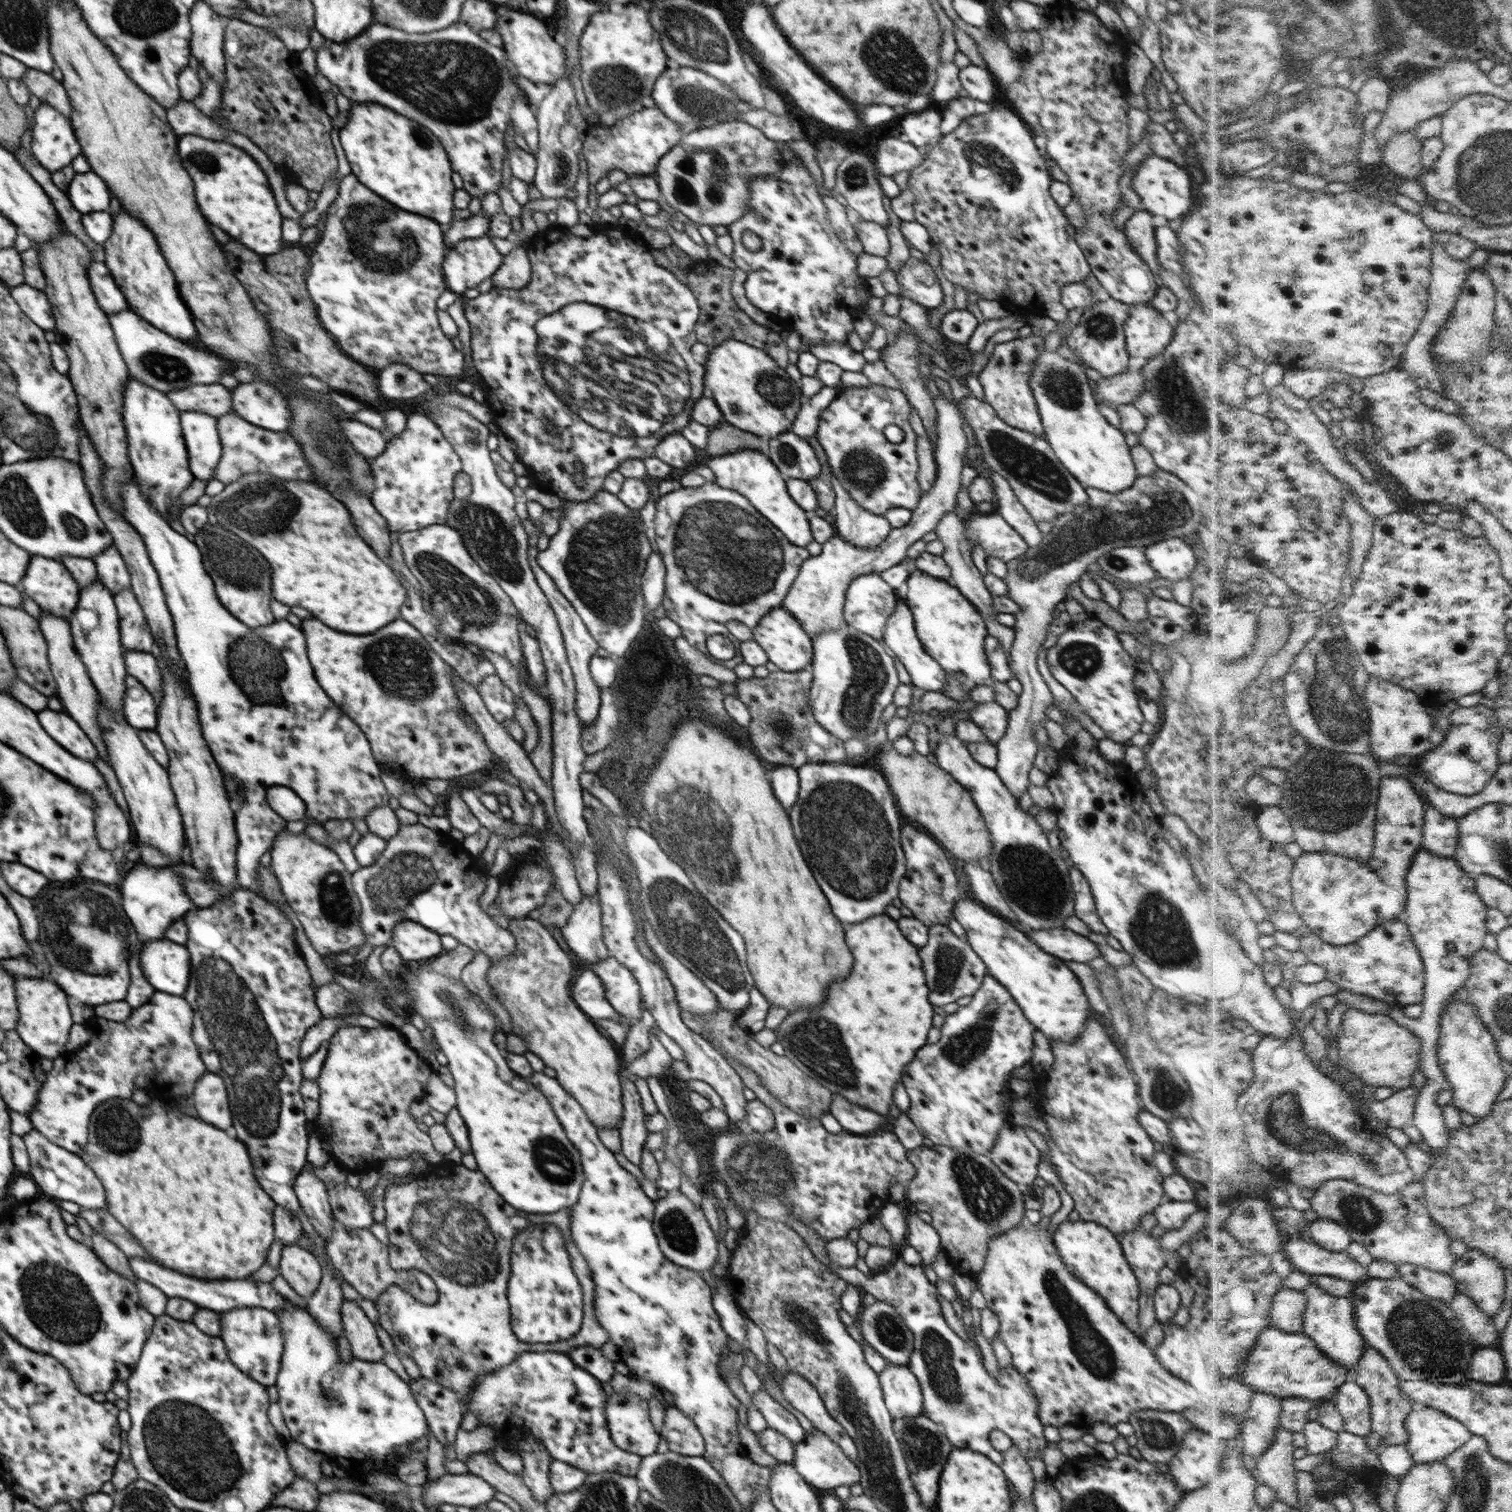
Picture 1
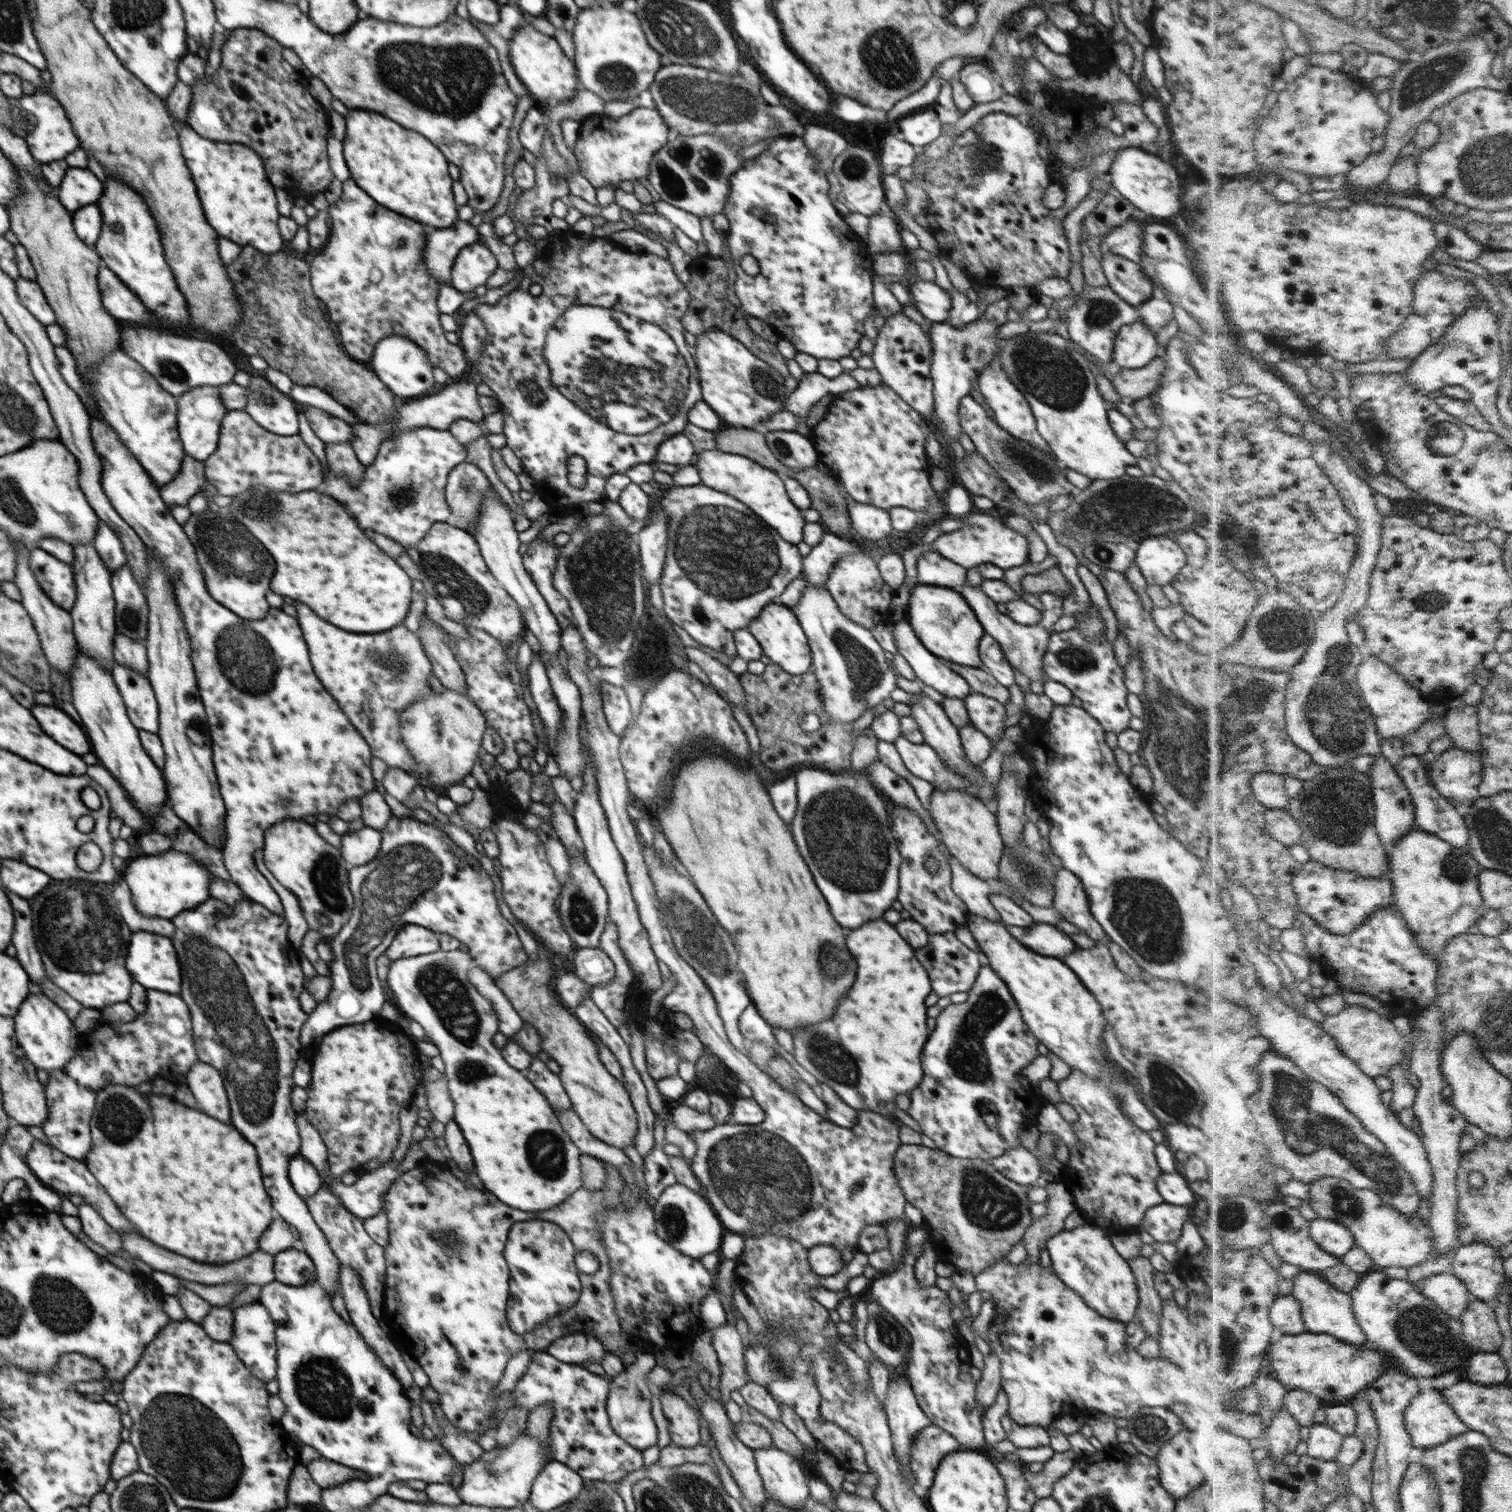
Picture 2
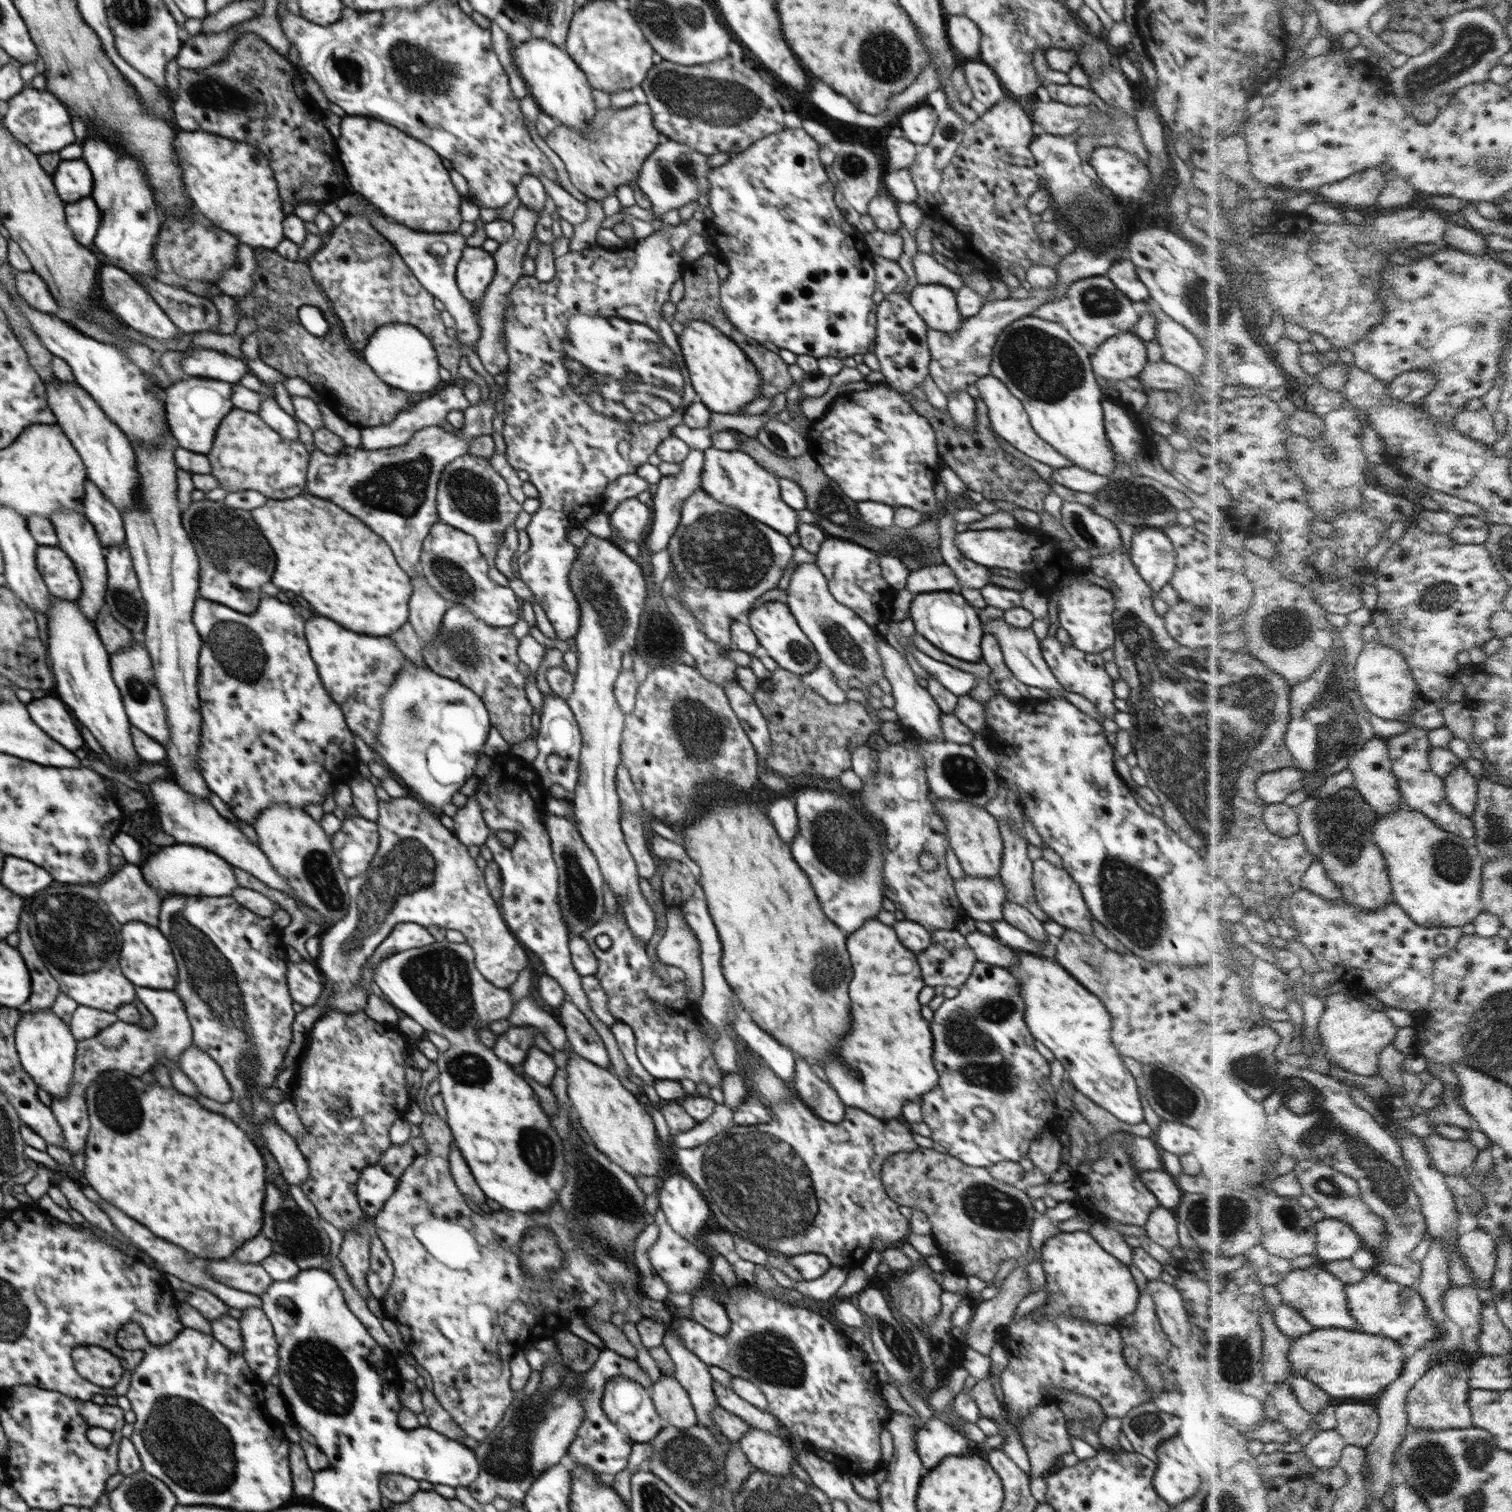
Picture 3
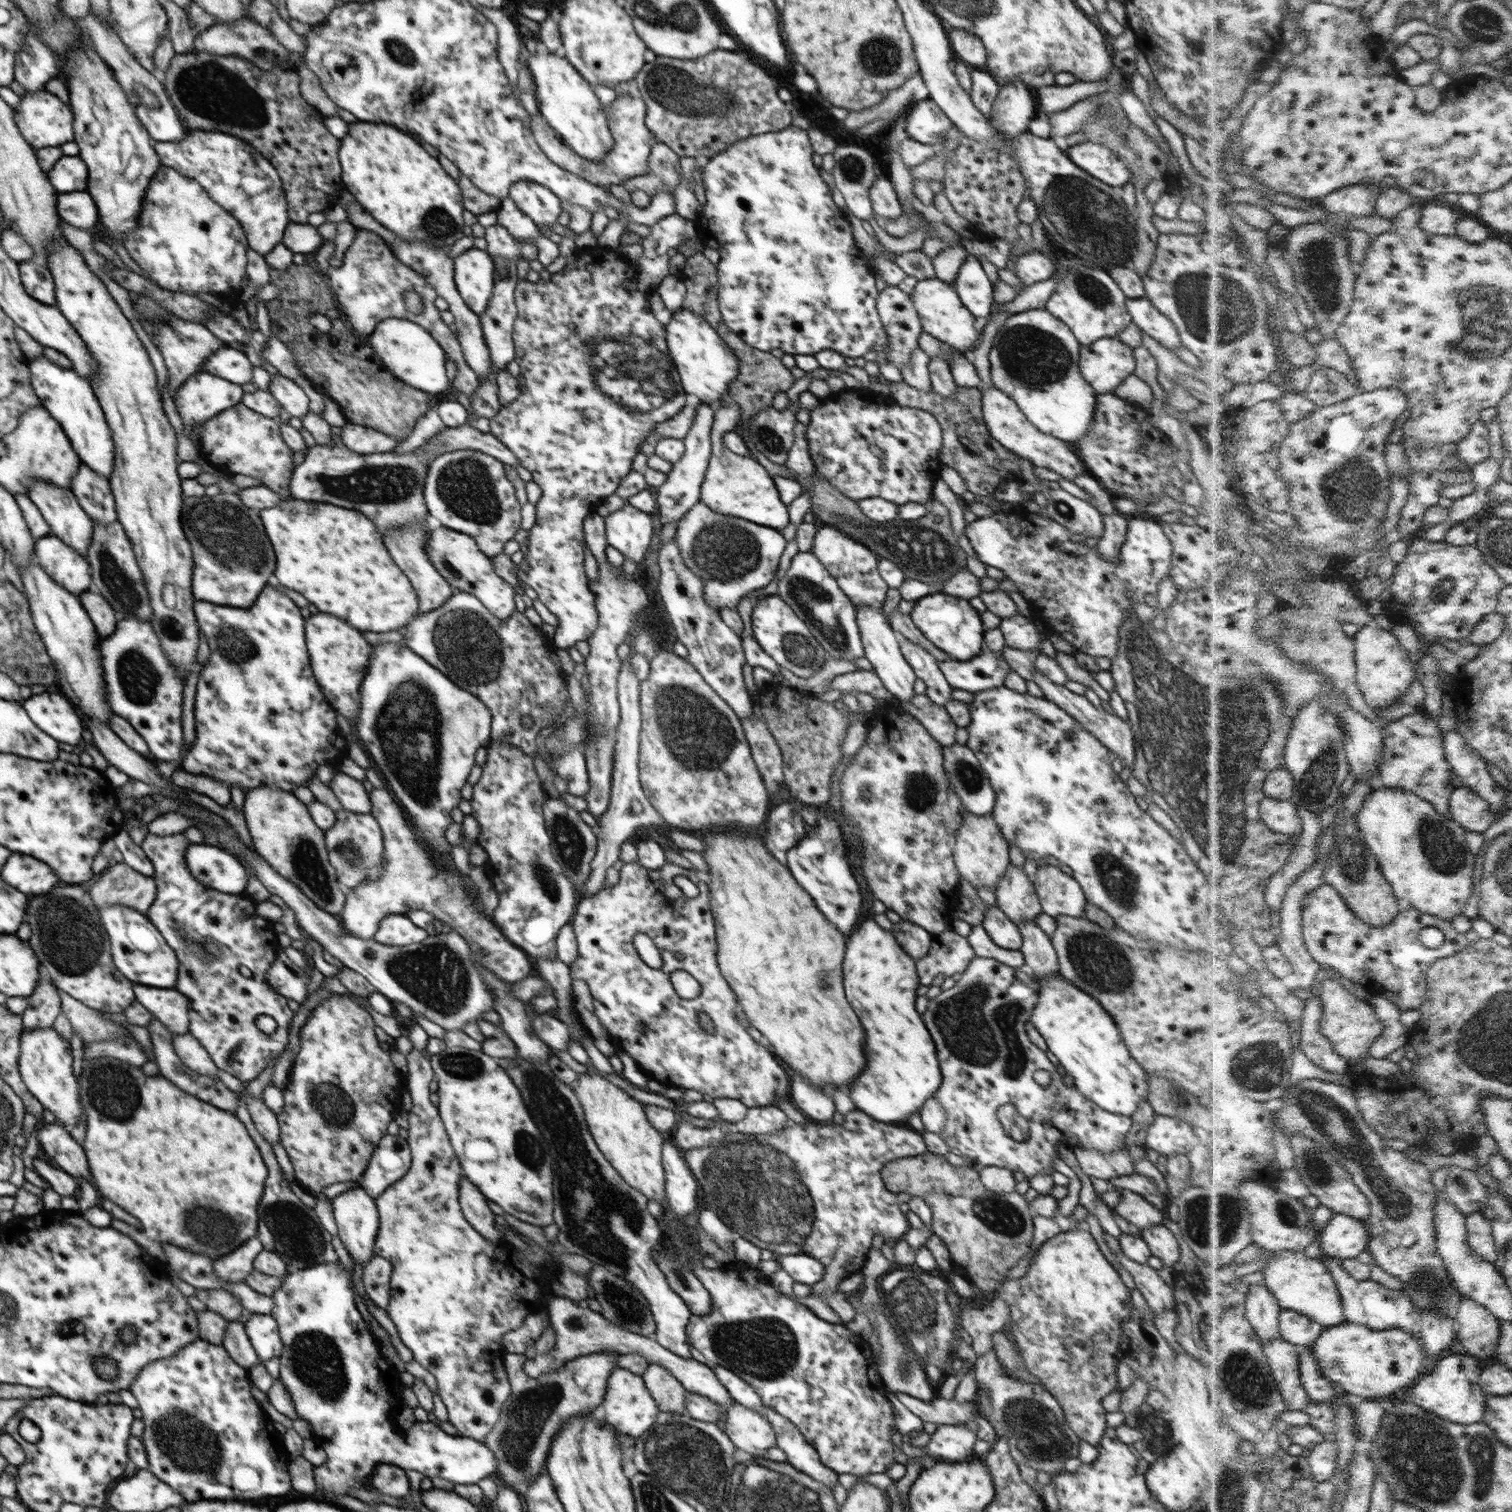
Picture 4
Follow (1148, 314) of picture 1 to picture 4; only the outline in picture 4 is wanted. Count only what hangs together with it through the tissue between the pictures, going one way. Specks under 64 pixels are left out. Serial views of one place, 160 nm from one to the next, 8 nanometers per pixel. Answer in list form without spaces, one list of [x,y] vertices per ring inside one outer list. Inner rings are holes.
[[[1116,337],[1100,338],[1092,344],[1081,345],[1079,367],[1082,376],[1093,386],[1096,394],[1110,393],[1122,381],[1133,374],[1136,359],[1132,355],[1133,348]]]

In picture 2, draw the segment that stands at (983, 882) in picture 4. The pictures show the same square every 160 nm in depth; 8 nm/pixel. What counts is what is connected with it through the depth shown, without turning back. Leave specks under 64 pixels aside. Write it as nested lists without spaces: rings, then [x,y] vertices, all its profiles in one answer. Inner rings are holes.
[[[936,789],[930,794],[929,813],[938,827],[942,837],[942,845],[948,854],[958,858],[959,863],[967,868],[974,876],[982,880],[996,879],[998,867],[1005,842],[1002,840],[999,824],[994,810],[983,803],[978,797],[966,794],[962,789]]]

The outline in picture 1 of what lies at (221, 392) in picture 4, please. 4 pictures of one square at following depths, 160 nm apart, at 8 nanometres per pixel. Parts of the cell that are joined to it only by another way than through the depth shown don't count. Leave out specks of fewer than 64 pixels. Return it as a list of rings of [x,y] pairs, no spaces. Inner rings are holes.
[[[181,412],[181,429],[186,444],[191,474],[208,483],[222,455],[217,419],[206,412]]]

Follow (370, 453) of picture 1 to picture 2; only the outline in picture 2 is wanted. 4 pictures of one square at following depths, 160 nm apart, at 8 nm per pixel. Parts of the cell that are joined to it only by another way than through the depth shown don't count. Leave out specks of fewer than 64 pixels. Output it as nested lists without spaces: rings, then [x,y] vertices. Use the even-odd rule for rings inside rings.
[[[307,406],[304,414],[316,436],[324,443],[348,442],[354,439],[354,429],[350,423],[334,417],[324,410]]]

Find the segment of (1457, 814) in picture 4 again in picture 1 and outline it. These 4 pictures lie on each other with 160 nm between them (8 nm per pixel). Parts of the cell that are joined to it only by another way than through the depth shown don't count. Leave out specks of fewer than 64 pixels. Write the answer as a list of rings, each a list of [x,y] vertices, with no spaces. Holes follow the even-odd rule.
[[[1484,704],[1460,707],[1452,714],[1450,736],[1426,754],[1420,768],[1426,780],[1444,790],[1474,796],[1481,793],[1498,774],[1503,760],[1501,744],[1508,732],[1494,708]]]

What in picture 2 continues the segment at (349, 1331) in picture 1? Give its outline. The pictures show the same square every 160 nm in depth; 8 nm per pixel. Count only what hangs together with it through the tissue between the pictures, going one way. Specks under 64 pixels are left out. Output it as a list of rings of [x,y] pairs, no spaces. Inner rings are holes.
[[[341,1263],[339,1287],[342,1292],[344,1304],[351,1318],[351,1323],[356,1327],[364,1342],[380,1357],[380,1360],[396,1375],[396,1378],[405,1386],[406,1390],[413,1383],[412,1373],[406,1367],[406,1363],[400,1355],[397,1344],[392,1342],[386,1333],[378,1325],[378,1319],[373,1315],[367,1292],[364,1290],[361,1278],[356,1271]]]

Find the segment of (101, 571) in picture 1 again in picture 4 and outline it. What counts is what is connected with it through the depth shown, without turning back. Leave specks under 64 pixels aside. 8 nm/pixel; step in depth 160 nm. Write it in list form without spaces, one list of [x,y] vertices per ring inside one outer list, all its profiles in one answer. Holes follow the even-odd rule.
[[[80,462],[78,473],[72,479],[71,491],[75,494],[78,505],[93,520],[102,524],[117,521],[115,500],[109,480],[93,472]]]

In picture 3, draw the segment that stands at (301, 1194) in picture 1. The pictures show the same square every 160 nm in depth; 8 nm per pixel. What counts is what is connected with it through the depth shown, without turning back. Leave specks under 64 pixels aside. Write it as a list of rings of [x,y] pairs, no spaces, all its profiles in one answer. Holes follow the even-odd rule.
[[[274,1120],[265,1122],[260,1130],[265,1144],[275,1161],[279,1164],[281,1176],[288,1184],[302,1185],[308,1178],[310,1167],[298,1148],[295,1138],[290,1136]]]

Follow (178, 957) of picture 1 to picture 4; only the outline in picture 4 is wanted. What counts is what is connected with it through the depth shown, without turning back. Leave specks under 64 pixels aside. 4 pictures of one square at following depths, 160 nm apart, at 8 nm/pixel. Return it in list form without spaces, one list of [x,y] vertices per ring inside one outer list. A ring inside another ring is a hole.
[[[97,906],[100,922],[112,942],[112,958],[118,970],[136,984],[148,984],[152,988],[170,988],[176,986],[178,960],[174,950],[168,946],[160,932],[141,912],[127,906]]]

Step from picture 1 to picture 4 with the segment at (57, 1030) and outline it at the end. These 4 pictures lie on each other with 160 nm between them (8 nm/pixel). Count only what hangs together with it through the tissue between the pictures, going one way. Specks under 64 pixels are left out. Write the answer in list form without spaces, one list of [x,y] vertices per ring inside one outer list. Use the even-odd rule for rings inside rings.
[[[54,1027],[22,1031],[20,1037],[19,1071],[27,1089],[54,1113],[55,1120],[68,1132],[75,1127],[83,1112],[79,1083],[72,1071],[71,1043]]]

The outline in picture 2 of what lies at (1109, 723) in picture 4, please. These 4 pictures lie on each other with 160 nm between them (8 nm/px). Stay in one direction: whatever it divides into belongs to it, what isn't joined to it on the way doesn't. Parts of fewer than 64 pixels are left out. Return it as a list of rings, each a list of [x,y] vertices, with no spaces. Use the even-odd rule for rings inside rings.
[[[964,583],[957,590],[974,611],[985,632],[1000,643],[1010,664],[1025,674],[1031,682],[1042,679],[1043,674],[1044,678],[1047,677],[1043,672],[1043,653],[1047,649],[1049,638],[1054,630],[1046,630],[1040,625],[1026,626],[1014,622],[1009,616],[998,611],[997,602],[982,592],[980,585],[970,586],[970,584]]]

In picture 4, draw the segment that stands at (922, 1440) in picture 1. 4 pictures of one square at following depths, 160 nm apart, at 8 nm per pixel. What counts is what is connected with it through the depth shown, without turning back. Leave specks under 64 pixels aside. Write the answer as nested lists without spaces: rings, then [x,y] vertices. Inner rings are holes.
[[[976,1418],[968,1420],[964,1425],[938,1425],[936,1432],[930,1435],[930,1442],[924,1446],[918,1456],[936,1456],[938,1460],[966,1461],[973,1453],[977,1441],[978,1428]]]

